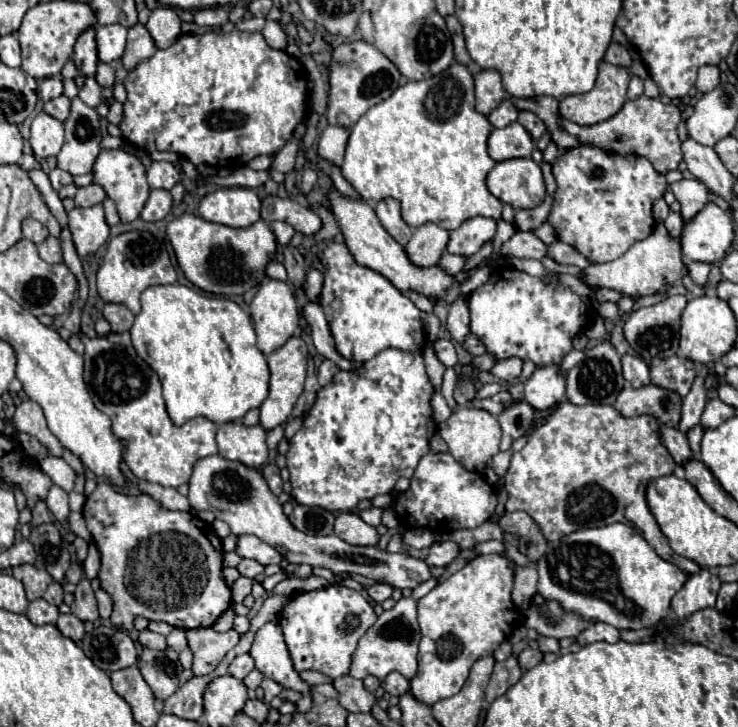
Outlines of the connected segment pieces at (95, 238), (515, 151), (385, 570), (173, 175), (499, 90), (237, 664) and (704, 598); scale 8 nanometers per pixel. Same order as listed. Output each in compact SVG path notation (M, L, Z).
M92 205L84 209L74 207L68 213L68 225L80 257L96 253L110 235L110 227L106 223L102 205Z
M520 123L506 125L504 129L492 129L488 137L488 153L494 161L504 161L512 157L530 157L534 151L534 141Z
M210 455L194 465L190 477L190 505L194 509L208 509L216 519L224 521L234 535L256 535L264 543L272 545L288 563L308 563L312 567L326 567L338 575L364 575L376 581L384 581L398 589L414 589L430 579L428 565L406 553L388 553L378 547L354 547L336 535L310 537L298 531L282 511L282 503L270 491L260 471L248 469L238 461L228 461L220 455Z
M154 161L148 169L148 183L152 189L172 189L180 179L178 169L168 161Z
M482 69L474 75L476 89L476 111L488 115L506 95L500 81L500 73L496 69Z
M244 653L244 655L238 655L238 657L230 663L228 675L238 677L238 679L244 679L252 669L254 669L254 659L250 657L250 653Z
M700 569L698 573L690 575L684 587L672 599L672 611L684 619L690 617L694 611L714 607L716 595L720 589L720 579L712 575L708 569Z

